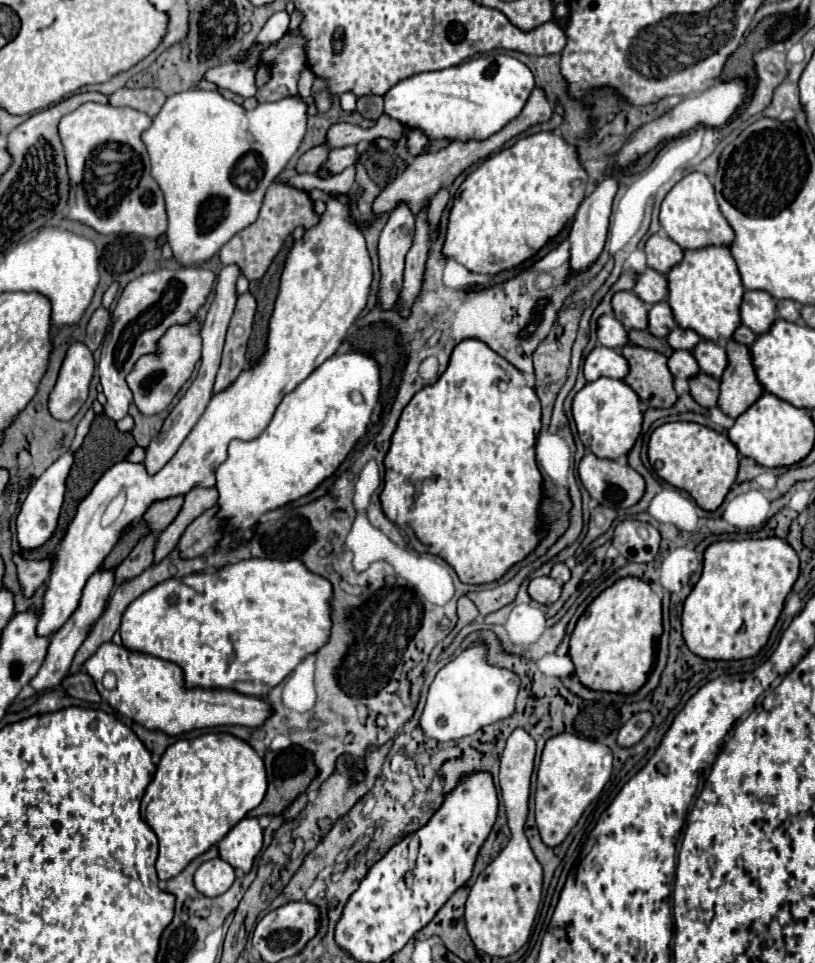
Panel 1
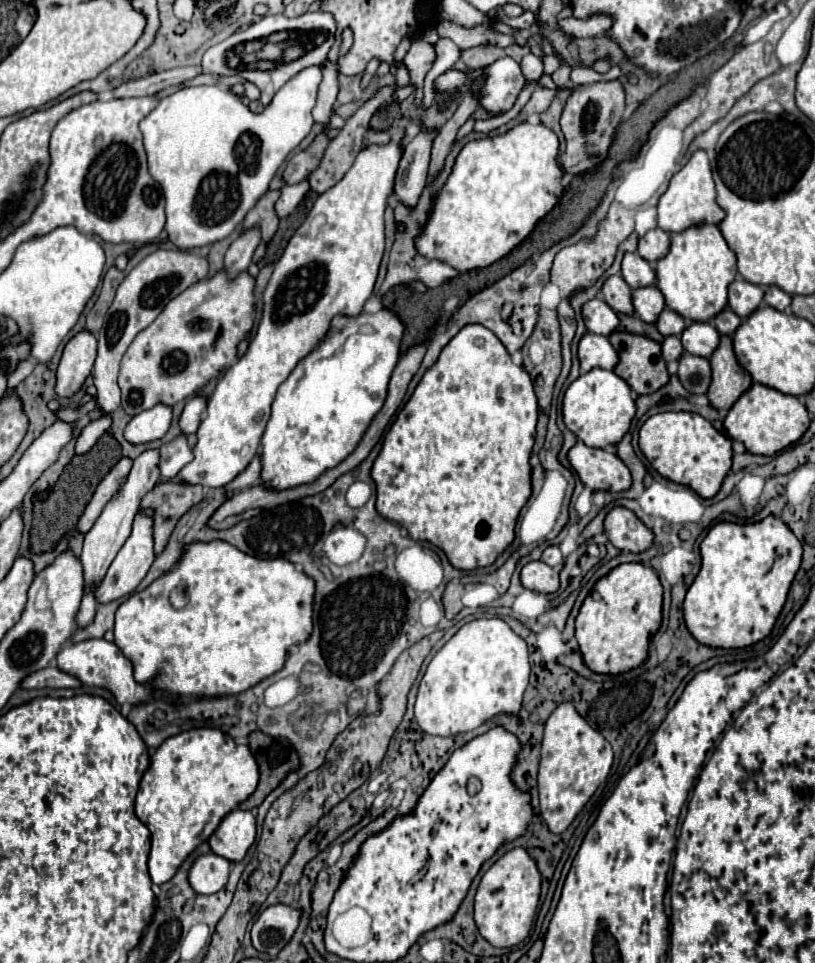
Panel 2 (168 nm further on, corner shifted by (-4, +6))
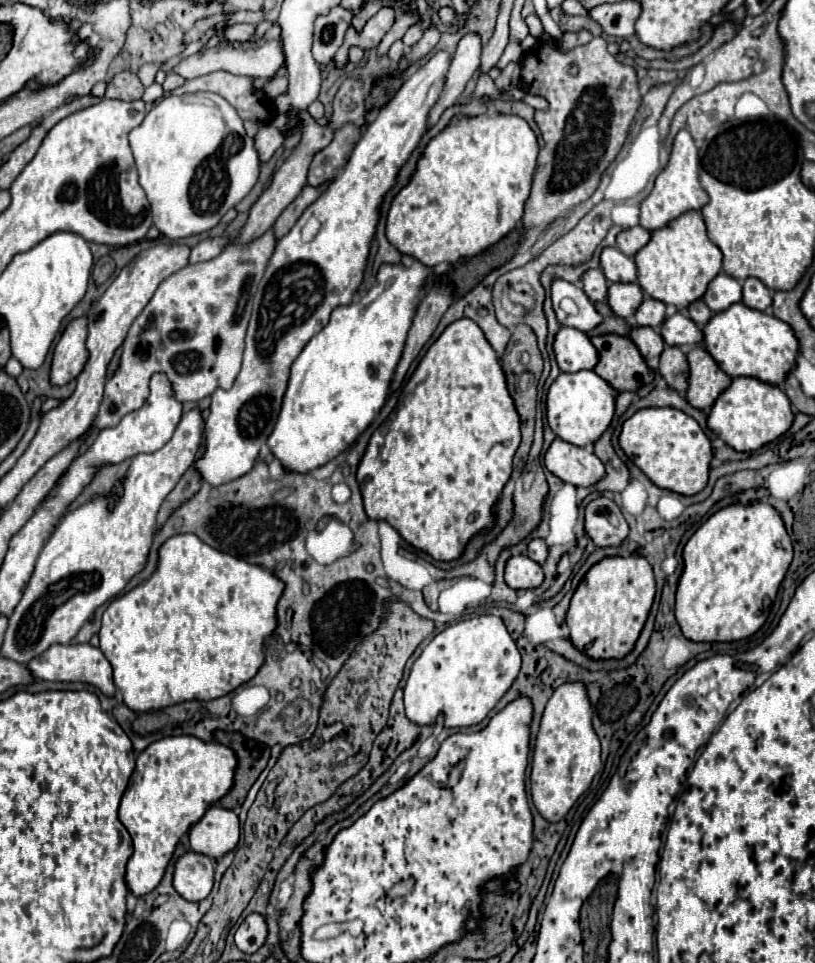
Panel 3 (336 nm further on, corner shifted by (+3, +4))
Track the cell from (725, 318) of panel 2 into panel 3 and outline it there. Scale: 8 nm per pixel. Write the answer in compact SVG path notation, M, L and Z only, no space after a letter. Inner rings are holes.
M695 300L695 302L691 302L689 306L687 306L687 314L689 314L689 318L699 326L699 328L703 328L705 324L707 324L707 320L711 318L711 310L701 302L701 300Z

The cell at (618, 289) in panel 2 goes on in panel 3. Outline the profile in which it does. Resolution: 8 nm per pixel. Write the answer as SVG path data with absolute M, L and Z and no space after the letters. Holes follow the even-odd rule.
M591 268L581 276L581 284L591 302L605 302L607 298L607 280L601 268Z

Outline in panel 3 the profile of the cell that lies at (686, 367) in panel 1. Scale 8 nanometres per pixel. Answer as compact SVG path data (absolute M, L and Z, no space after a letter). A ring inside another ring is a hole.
M633 324L629 338L631 338L631 342L635 342L635 346L643 358L657 358L665 346L659 332L651 326L635 326Z

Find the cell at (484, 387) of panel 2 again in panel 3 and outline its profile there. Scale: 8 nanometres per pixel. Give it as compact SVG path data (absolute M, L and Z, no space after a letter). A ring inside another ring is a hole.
M471 318L451 322L405 384L393 420L373 432L359 462L357 482L365 498L367 516L389 522L405 542L435 560L459 558L475 532L493 526L491 508L511 476L513 454L521 442L519 424L497 354L487 344L481 328Z

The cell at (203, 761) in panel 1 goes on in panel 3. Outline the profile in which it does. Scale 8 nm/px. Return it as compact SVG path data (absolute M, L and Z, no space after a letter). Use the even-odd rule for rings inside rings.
M195 736L161 738L153 744L149 744L137 756L135 772L133 772L129 786L119 804L119 820L127 828L127 832L131 834L131 840L133 840L133 856L127 862L127 874L125 874L129 894L139 898L139 896L149 894L159 884L181 836L185 836L189 832L189 828L203 818L203 812L211 804L215 804L219 798L223 798L231 790L235 764L237 764L237 760L235 760L235 754L231 752L231 748L217 744L217 742L203 742Z

